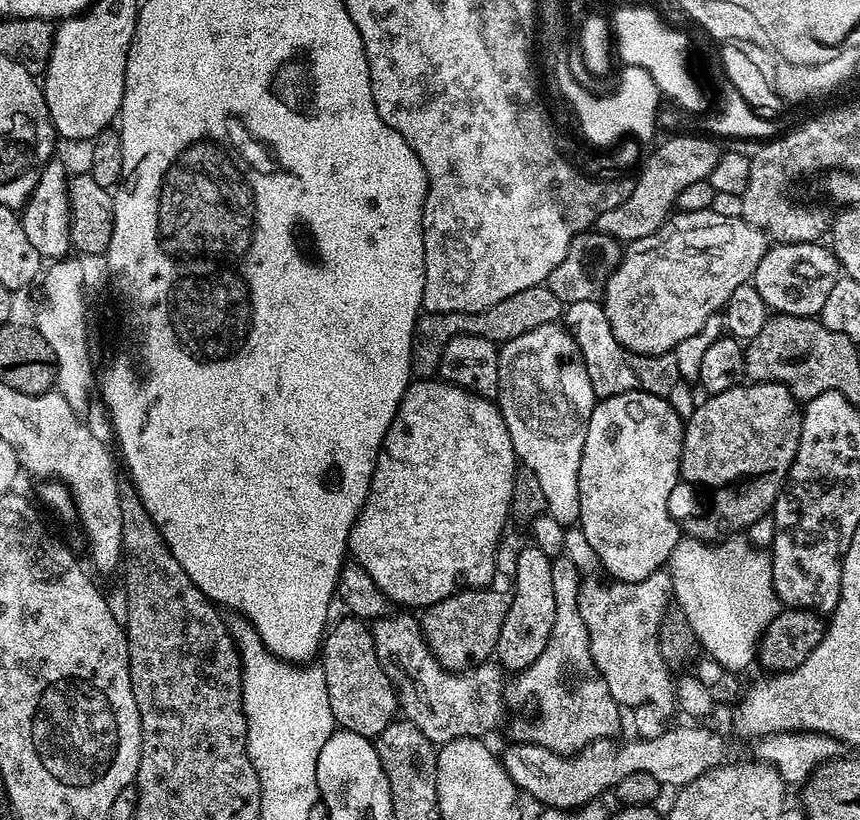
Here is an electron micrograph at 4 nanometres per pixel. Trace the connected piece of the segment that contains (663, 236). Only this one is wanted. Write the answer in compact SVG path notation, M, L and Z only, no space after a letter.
M711 210L677 211L654 234L631 241L623 249L620 264L606 282L602 303L610 330L614 330L614 338L618 338L624 348L643 356L672 352L678 342L690 338L690 334L698 334L704 323L723 309L738 286L753 279L756 267L769 247L770 241L764 232L750 226L742 218L725 218L723 214L714 214Z

